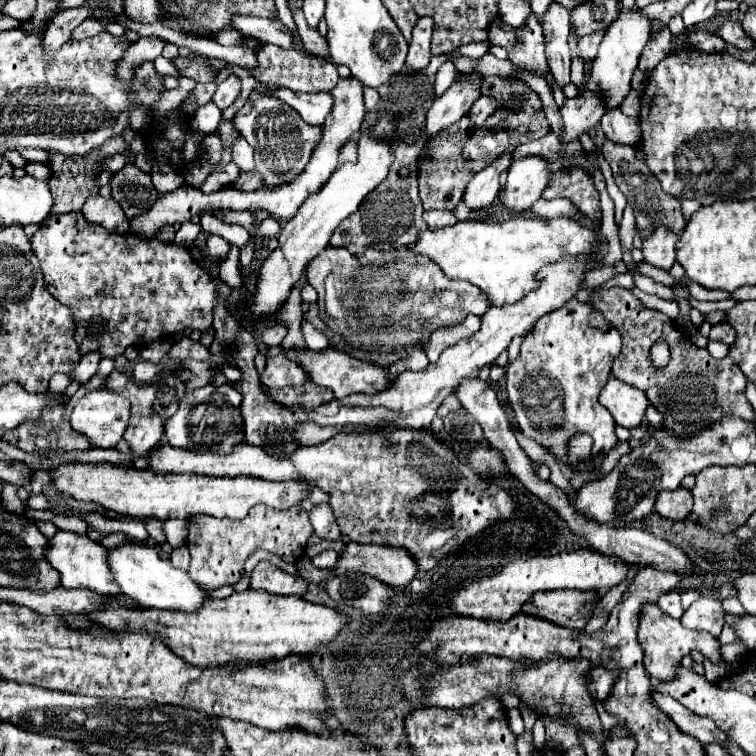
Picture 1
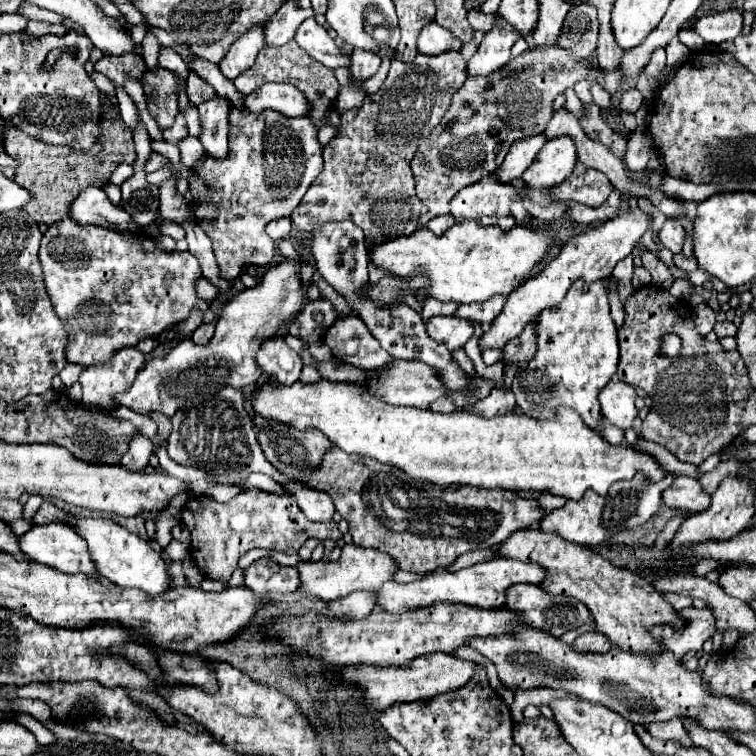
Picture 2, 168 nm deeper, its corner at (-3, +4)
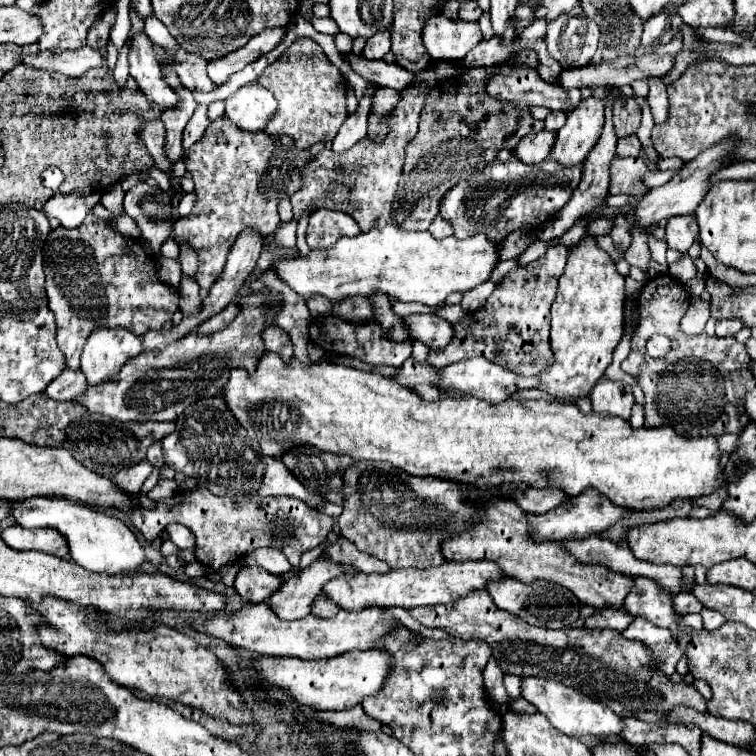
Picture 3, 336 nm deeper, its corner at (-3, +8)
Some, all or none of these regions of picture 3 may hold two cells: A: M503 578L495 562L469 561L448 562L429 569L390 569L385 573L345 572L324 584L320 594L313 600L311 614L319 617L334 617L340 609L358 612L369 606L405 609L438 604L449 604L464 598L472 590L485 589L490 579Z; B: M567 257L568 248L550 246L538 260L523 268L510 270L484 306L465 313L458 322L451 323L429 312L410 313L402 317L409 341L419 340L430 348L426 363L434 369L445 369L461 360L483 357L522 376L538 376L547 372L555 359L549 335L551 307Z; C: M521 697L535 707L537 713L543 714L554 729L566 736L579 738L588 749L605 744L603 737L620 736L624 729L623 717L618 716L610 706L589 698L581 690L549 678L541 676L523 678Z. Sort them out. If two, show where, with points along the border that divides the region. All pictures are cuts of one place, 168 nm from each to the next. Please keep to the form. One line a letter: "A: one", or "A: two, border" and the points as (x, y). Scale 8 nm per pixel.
A: two, border (320, 594), (330, 600), (340, 608)
B: two, border (452, 323), (452, 334), (449, 342), (441, 348), (430, 349)
C: one

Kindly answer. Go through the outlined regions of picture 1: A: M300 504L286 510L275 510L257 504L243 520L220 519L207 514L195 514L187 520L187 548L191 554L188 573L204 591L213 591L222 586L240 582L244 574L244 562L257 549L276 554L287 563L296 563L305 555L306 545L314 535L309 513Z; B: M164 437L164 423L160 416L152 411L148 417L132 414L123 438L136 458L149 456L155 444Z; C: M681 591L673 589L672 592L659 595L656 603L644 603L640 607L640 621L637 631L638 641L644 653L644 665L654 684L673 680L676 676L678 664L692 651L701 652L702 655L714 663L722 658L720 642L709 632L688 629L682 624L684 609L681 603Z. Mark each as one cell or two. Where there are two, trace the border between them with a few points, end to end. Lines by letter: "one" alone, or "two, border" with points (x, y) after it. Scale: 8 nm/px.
A: one
B: one
C: two, border (656, 603), (664, 612), (680, 620)

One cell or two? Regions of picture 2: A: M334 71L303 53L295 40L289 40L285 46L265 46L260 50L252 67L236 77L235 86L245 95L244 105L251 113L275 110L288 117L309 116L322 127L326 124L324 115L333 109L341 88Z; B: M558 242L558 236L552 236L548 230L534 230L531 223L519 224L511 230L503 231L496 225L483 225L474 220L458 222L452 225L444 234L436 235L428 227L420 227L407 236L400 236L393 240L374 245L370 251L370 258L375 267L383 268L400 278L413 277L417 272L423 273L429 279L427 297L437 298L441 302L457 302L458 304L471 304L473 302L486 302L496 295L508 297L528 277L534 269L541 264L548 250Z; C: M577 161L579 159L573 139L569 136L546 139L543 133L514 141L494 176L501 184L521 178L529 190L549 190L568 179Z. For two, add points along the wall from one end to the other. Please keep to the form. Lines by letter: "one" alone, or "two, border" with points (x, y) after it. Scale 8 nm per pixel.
A: two, border (244, 94), (266, 81), (289, 82), (297, 87), (310, 102), (310, 115)
B: one
C: two, border (547, 139), (521, 173), (521, 177)

